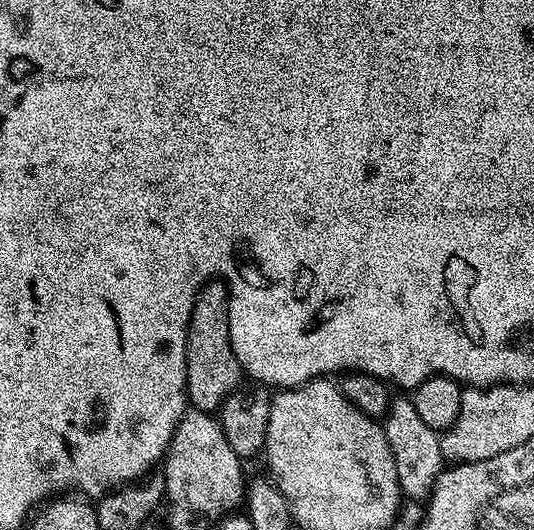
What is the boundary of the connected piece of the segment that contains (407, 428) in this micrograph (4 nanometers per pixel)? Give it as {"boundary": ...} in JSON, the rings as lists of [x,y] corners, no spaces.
{"boundary":[[[400,394],[393,399],[388,415],[383,417],[382,427],[390,454],[394,454],[394,470],[398,470],[400,491],[409,501],[420,502],[431,496],[436,477],[445,467],[446,461],[440,445],[441,433],[436,432],[414,410],[414,402],[407,395]]]}

